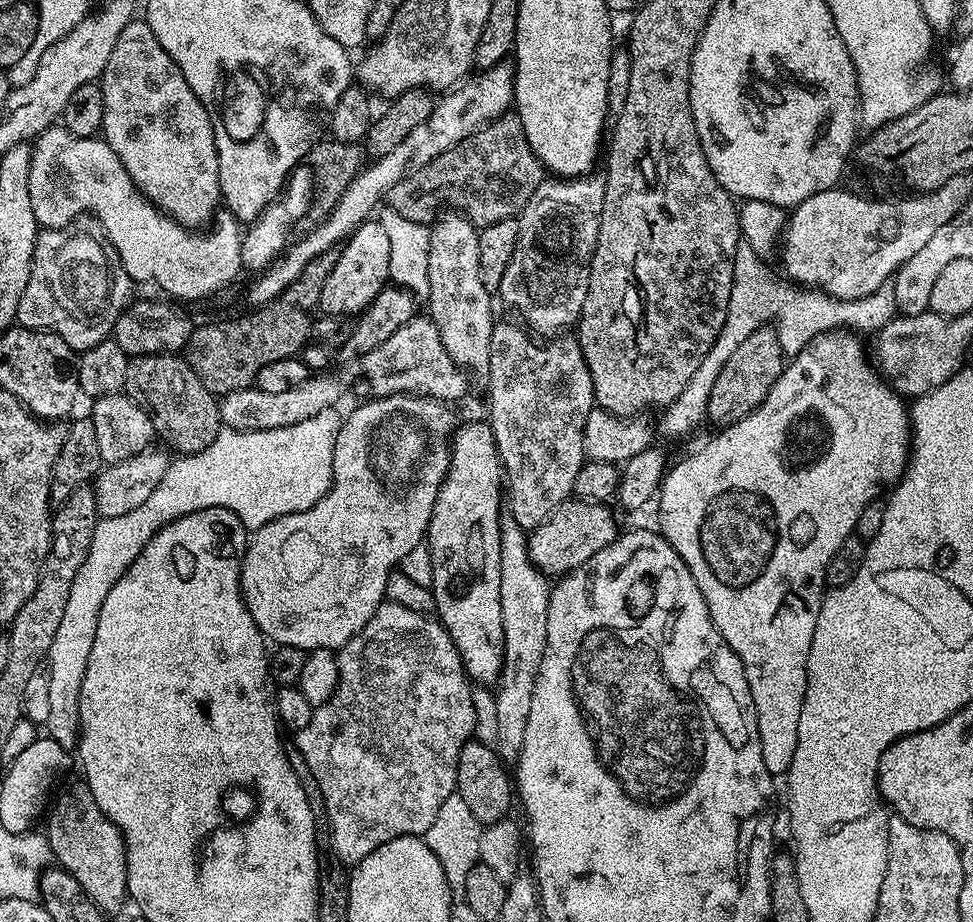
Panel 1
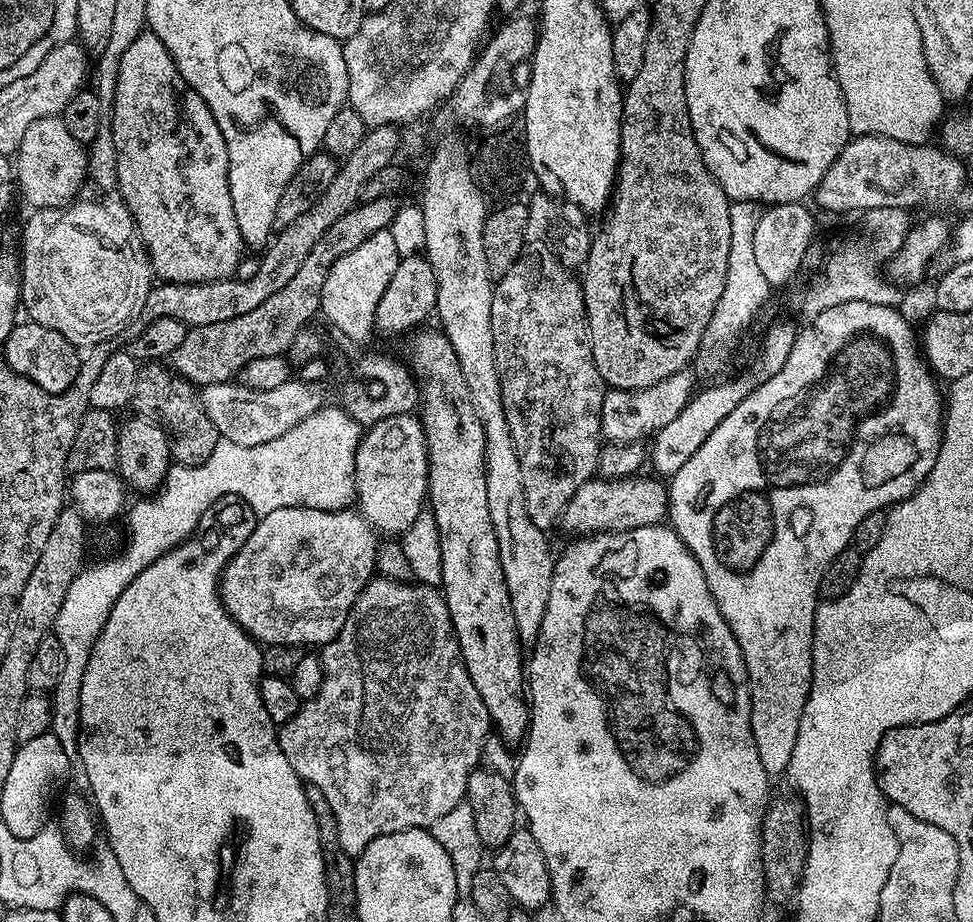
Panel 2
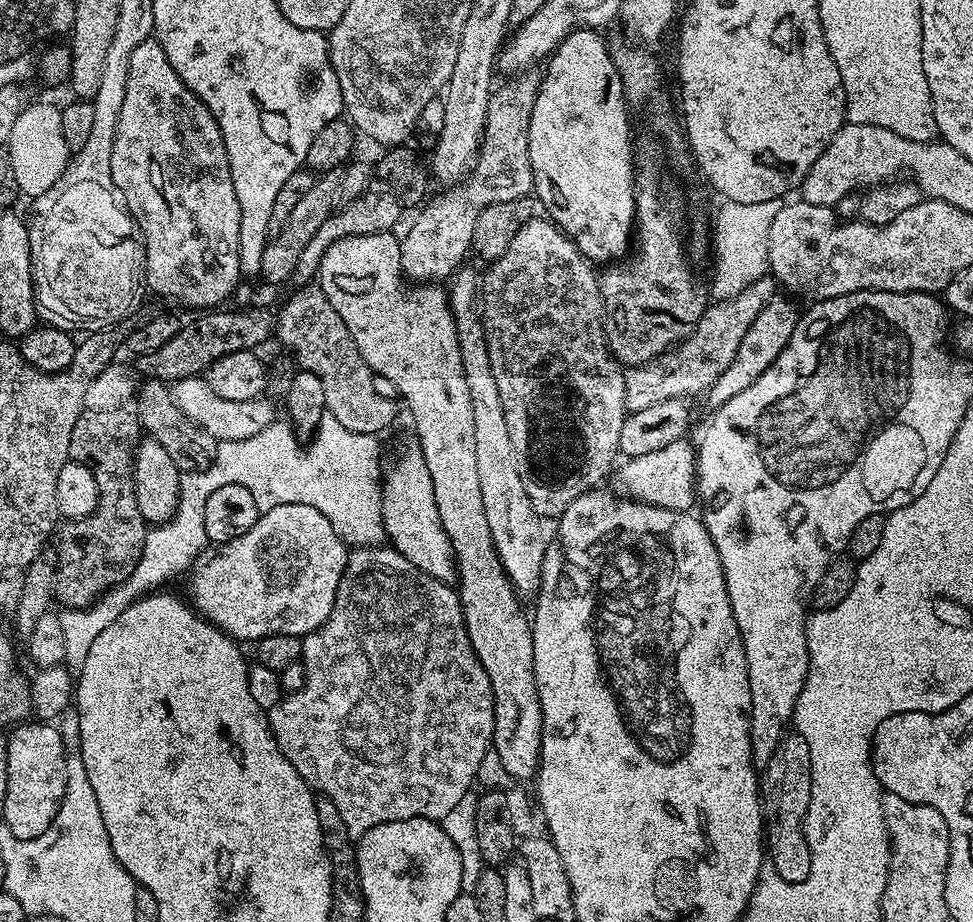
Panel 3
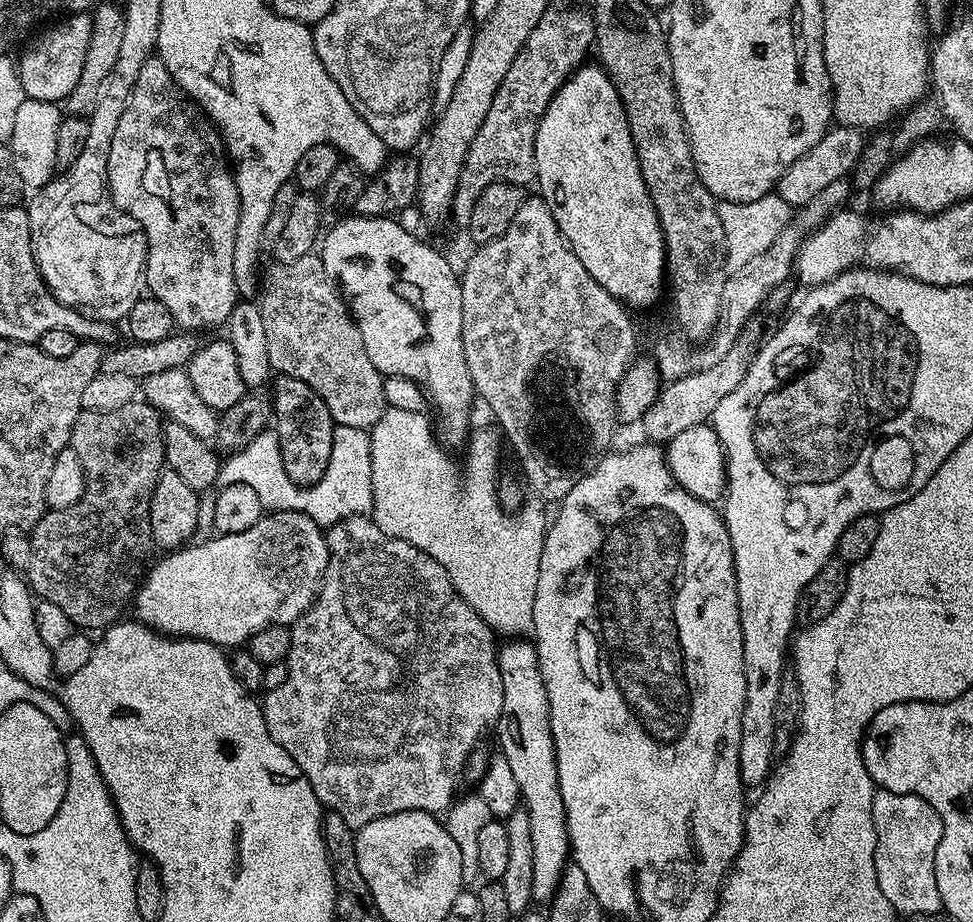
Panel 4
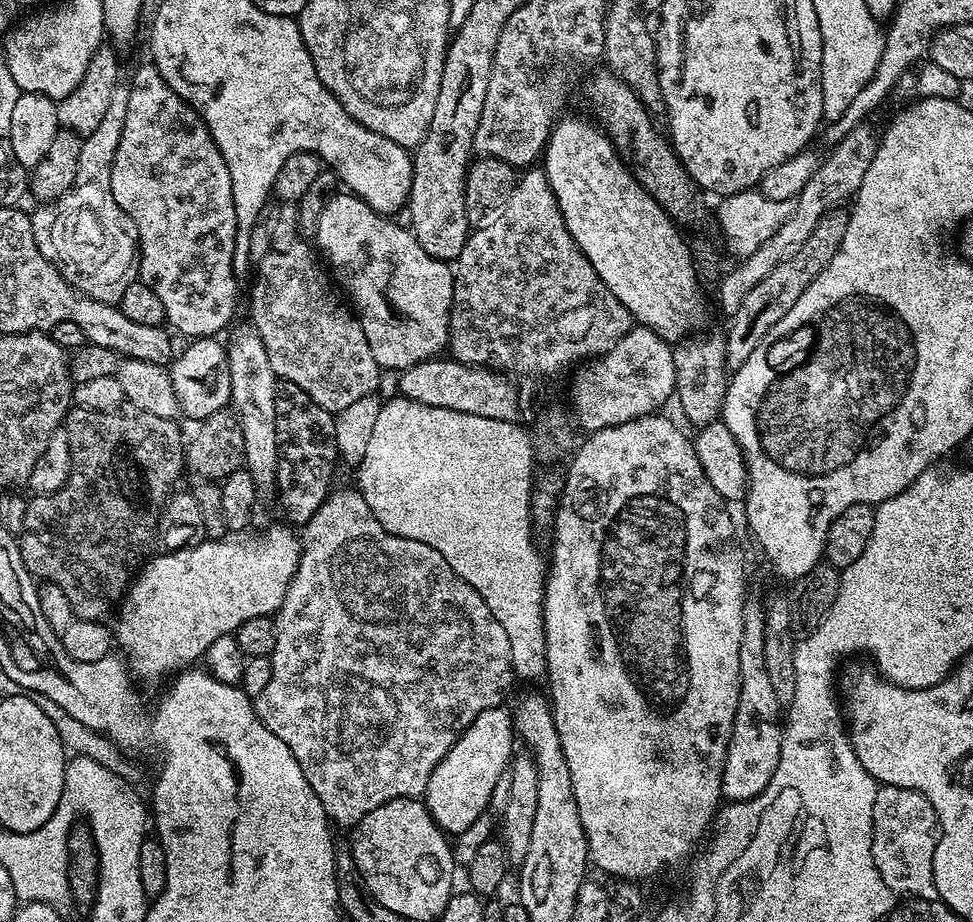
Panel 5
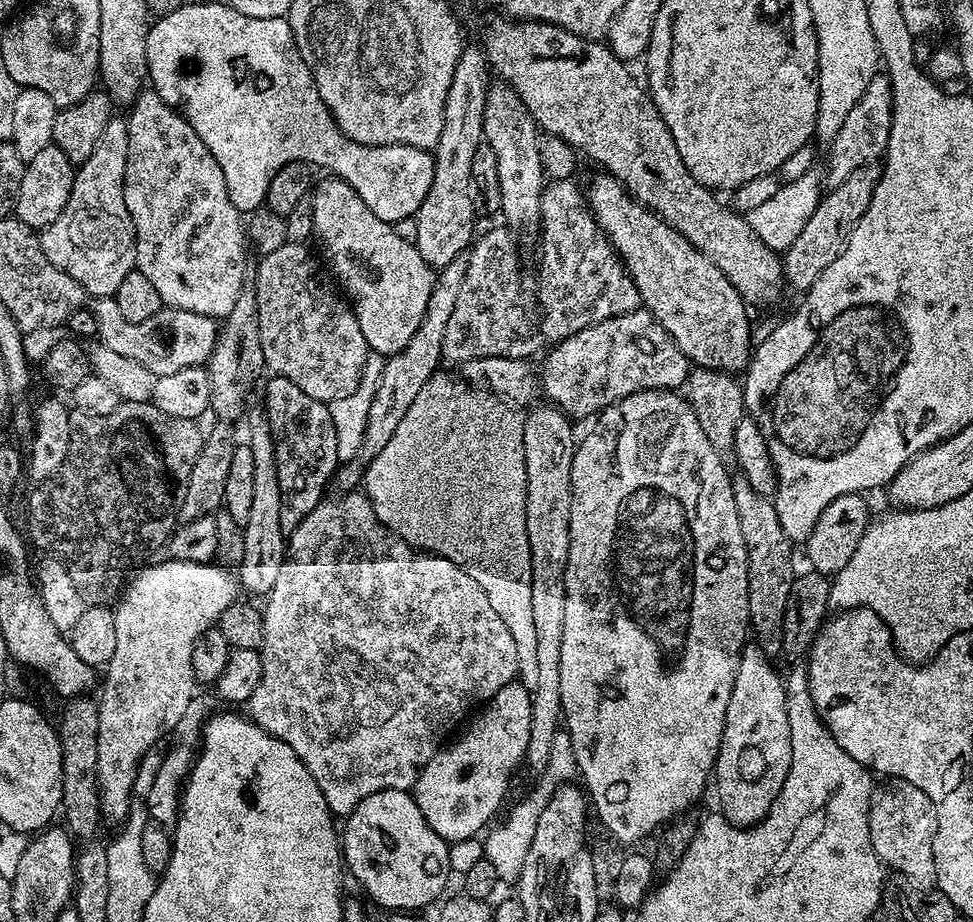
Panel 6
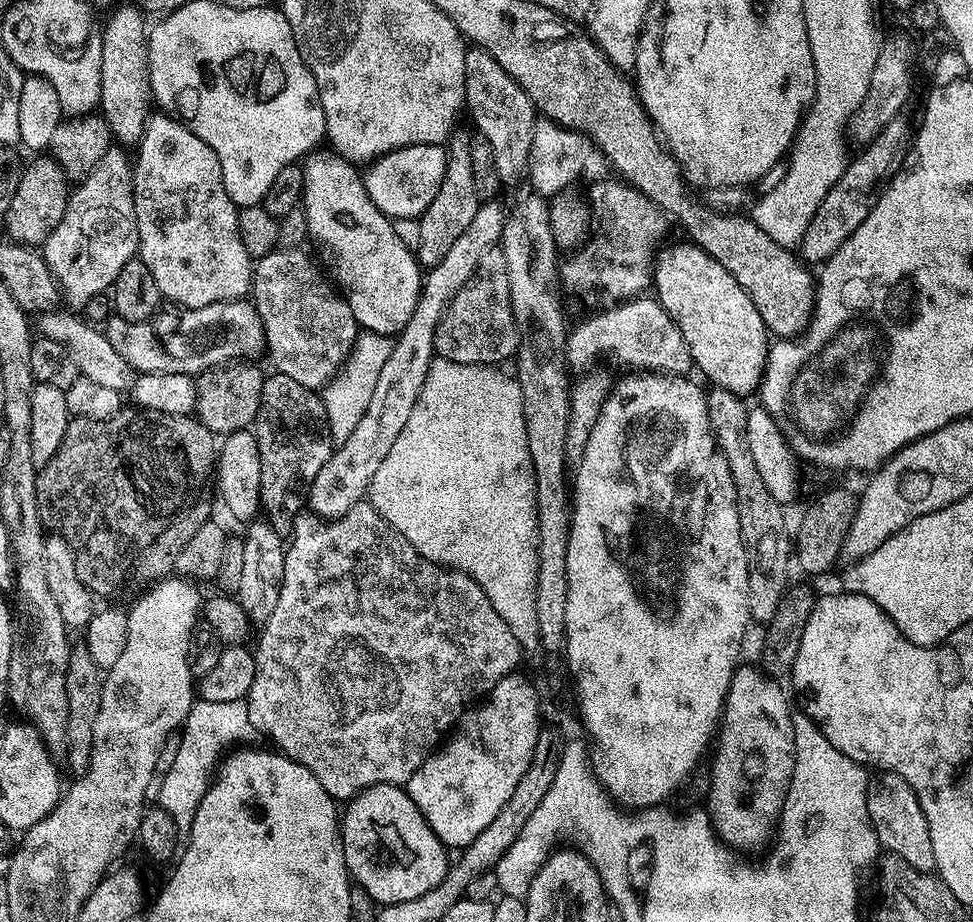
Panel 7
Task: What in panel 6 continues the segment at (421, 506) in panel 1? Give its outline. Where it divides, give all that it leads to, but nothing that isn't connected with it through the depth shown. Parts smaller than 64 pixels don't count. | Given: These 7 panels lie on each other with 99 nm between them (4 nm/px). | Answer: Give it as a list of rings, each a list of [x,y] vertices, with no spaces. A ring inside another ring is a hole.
[[[164,558],[161,564],[146,567],[141,567],[127,581],[115,605],[112,614],[116,635],[114,658],[110,658],[102,672],[104,689],[98,697],[96,787],[100,797],[100,811],[105,821],[120,822],[127,817],[133,803],[132,787],[138,782],[140,760],[160,739],[176,729],[186,706],[190,706],[197,695],[198,685],[190,670],[190,654],[194,654],[194,642],[219,621],[226,606],[238,600],[237,577],[219,563],[199,564]]]

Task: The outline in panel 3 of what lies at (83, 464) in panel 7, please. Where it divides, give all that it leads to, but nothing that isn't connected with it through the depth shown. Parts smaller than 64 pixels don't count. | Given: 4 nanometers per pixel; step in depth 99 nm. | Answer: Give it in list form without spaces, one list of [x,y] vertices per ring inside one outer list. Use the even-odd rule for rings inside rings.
[[[127,407],[118,410],[85,408],[78,422],[74,422],[68,455],[81,464],[92,462],[94,456],[96,468],[92,473],[98,484],[99,500],[90,515],[67,521],[57,531],[55,599],[61,601],[63,607],[88,608],[101,594],[124,584],[142,556],[148,525],[138,509],[132,470],[132,457],[141,436],[136,413]]]

